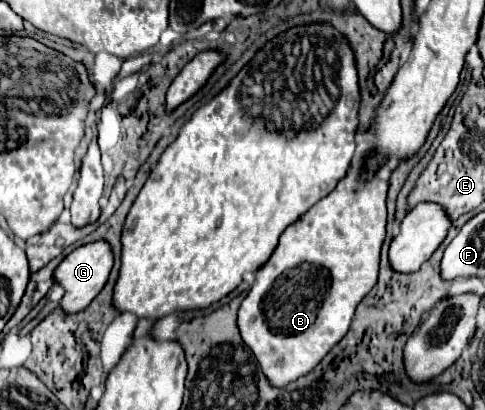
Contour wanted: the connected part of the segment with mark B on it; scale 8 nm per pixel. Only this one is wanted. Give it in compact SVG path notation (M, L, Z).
M358 154L338 186L282 232L278 248L256 272L256 280L240 304L238 328L242 340L254 352L272 386L286 386L288 382L308 374L330 352L330 348L344 338L356 306L376 284L380 246L386 236L388 182L382 180L378 172L372 180L360 180L364 156L368 154Z

